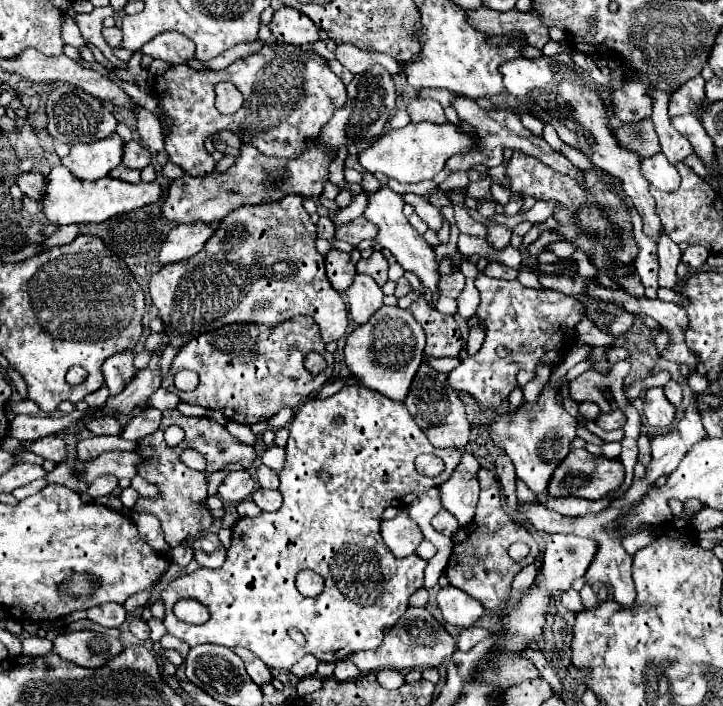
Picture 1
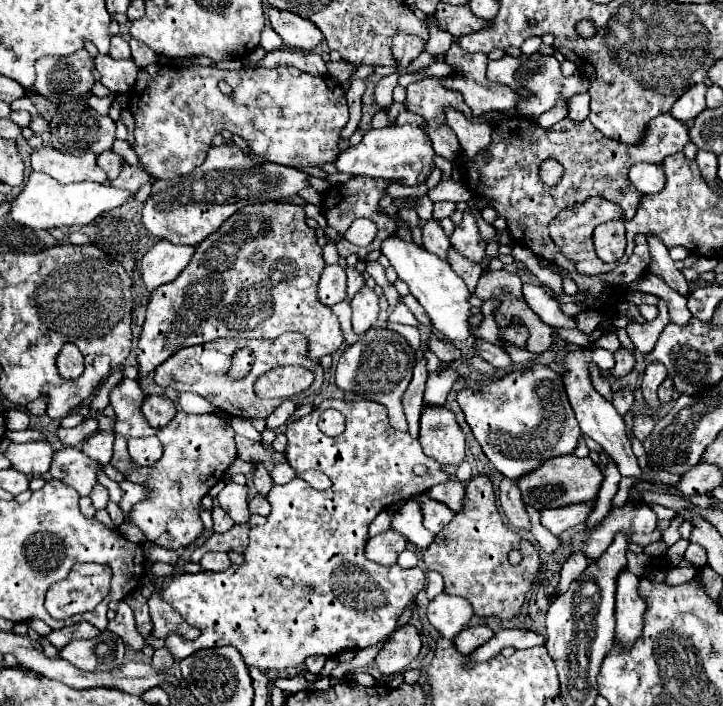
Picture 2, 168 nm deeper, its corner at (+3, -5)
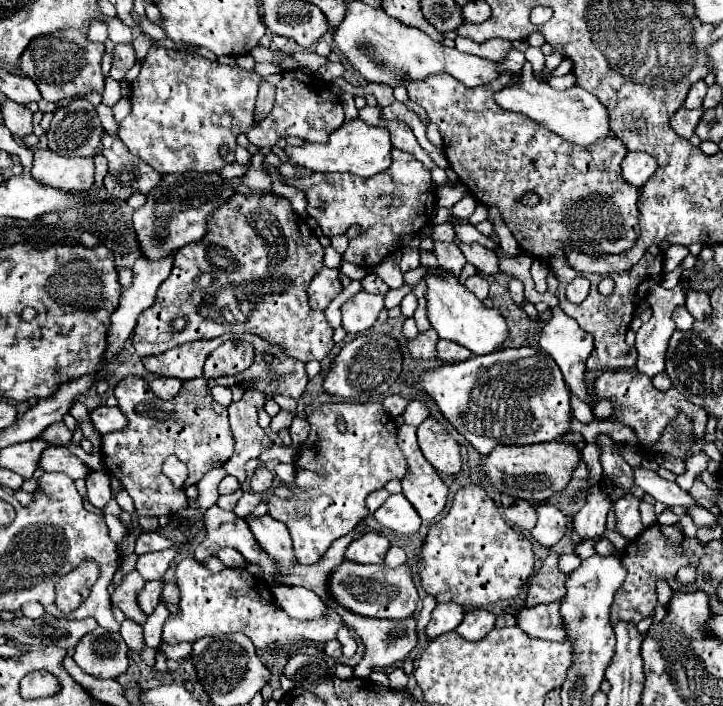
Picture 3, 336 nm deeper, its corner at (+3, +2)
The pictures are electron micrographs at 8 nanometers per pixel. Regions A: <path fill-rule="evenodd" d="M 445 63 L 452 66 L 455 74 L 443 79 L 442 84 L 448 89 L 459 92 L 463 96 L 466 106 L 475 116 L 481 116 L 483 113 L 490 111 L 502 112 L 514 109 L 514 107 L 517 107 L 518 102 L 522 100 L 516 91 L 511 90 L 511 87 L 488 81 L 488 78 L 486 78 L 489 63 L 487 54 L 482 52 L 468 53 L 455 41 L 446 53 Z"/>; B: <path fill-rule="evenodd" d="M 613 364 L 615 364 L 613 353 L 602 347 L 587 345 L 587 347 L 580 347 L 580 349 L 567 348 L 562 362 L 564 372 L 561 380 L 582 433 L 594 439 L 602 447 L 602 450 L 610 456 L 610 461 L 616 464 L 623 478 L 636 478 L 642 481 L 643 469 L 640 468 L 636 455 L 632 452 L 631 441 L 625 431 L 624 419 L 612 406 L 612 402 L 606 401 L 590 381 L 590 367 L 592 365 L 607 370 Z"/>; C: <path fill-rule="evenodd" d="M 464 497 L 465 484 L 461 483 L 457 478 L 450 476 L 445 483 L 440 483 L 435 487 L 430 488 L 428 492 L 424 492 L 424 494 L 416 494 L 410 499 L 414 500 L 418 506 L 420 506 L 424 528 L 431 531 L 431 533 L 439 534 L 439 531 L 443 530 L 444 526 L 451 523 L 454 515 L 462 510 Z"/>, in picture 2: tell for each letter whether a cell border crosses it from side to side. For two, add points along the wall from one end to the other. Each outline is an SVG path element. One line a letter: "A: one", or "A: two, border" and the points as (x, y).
A: one
B: one
C: two, border (427, 492), (430, 497), (442, 502), (454, 514)

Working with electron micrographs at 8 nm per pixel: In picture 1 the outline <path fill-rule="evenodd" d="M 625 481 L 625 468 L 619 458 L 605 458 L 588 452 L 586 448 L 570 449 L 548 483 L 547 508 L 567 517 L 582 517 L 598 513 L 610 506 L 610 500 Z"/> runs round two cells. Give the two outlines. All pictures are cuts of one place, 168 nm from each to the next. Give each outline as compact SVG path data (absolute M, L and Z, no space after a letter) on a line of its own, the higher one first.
M586 448L583 449L570 449L569 454L563 459L563 462L561 462L558 466L558 468L553 472L551 482L548 483L548 497L578 497L578 498L586 498L586 500L592 500L597 501L602 498L608 497L608 495L611 495L612 493L617 494L619 489L621 489L621 486L623 485L625 481L625 468L623 467L623 464L619 458L605 458L605 456L596 456L595 454L592 454L591 452L588 452Z
M612 493L608 497L597 501L578 497L548 497L544 500L547 508L567 517L582 517L585 514L598 513L610 506L610 500L615 497Z

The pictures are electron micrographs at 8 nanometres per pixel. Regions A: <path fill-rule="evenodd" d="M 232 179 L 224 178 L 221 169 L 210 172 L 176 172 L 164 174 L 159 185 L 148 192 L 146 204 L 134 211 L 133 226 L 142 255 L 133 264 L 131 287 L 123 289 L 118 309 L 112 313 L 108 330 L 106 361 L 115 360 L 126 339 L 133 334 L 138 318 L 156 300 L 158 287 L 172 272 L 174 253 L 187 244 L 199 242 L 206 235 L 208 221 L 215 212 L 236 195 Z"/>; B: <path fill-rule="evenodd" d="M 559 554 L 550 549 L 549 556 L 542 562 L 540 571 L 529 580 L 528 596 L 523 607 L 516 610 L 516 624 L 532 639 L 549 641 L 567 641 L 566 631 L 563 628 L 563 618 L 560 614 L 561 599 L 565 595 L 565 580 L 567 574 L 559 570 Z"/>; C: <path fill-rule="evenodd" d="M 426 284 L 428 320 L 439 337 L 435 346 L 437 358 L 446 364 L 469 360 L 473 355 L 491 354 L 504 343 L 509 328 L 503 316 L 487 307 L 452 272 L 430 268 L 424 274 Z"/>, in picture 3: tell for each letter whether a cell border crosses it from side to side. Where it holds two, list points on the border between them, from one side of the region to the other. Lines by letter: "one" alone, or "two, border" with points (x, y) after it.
A: two, border (173, 253), (170, 252), (154, 260), (149, 259), (145, 255), (143, 256)
B: two, border (560, 600), (558, 599), (550, 603), (539, 603), (531, 607), (524, 606)
C: two, border (439, 339), (455, 341), (466, 347), (473, 354)

